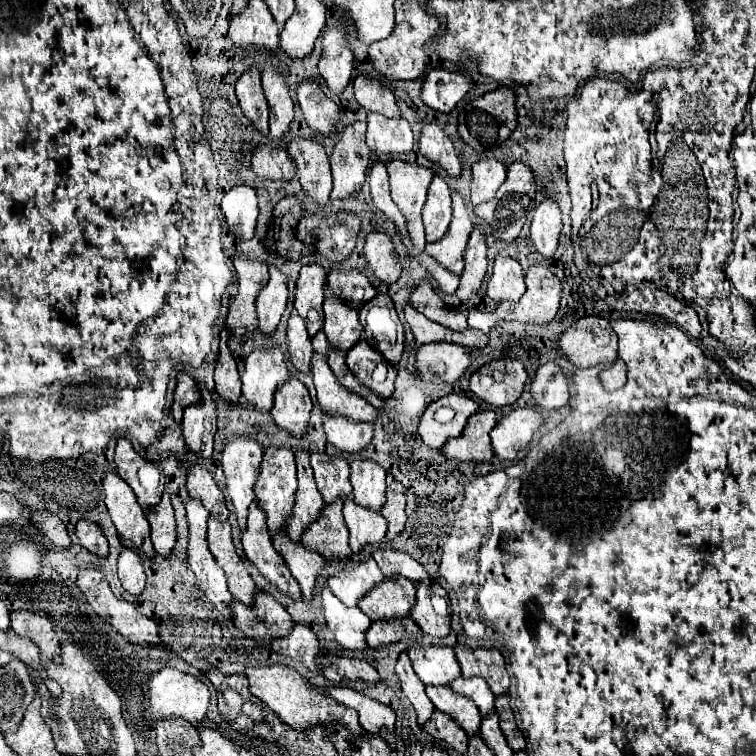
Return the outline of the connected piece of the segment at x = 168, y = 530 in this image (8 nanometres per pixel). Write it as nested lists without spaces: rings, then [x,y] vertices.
[[[164,493],[162,501],[152,507],[152,511],[146,513],[148,523],[152,527],[152,543],[158,555],[170,557],[172,547],[176,543],[176,521],[174,521],[174,509],[170,505],[170,495]]]

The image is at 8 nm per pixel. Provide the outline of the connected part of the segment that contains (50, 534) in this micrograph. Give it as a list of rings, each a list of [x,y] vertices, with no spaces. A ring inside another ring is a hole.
[[[36,511],[36,513],[32,515],[30,523],[32,523],[34,527],[38,527],[40,533],[46,535],[56,547],[60,547],[60,549],[70,547],[70,537],[68,537],[68,533],[66,533],[66,525],[64,525],[56,515],[52,515],[52,513],[48,513],[48,511]]]

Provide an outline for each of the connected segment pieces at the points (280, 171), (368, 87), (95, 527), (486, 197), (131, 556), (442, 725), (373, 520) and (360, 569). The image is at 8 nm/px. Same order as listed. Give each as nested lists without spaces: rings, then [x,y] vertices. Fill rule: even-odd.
[[[258,147],[252,155],[252,171],[262,179],[290,181],[296,175],[296,165],[288,153],[284,153],[284,149]]]
[[[368,75],[356,77],[354,97],[366,111],[380,113],[384,117],[400,117],[400,109],[394,101],[392,91],[386,89],[378,79],[370,79]]]
[[[86,519],[76,523],[76,537],[78,537],[80,545],[84,549],[88,549],[90,553],[100,555],[100,557],[108,555],[108,541],[106,541],[106,537],[104,537],[98,523],[86,521]]]
[[[484,159],[472,165],[472,187],[470,187],[470,203],[480,205],[492,201],[498,187],[506,179],[506,167],[496,159]]]
[[[122,549],[120,557],[118,557],[118,577],[122,587],[138,597],[146,585],[146,575],[144,575],[144,567],[142,561],[138,557],[138,553],[134,549]]]
[[[440,711],[432,713],[432,719],[424,725],[424,731],[428,735],[432,735],[434,739],[444,741],[448,747],[452,747],[458,753],[466,753],[466,749],[468,749],[466,733],[458,727],[458,723],[454,719],[450,719],[448,715],[442,715]]]
[[[344,499],[344,519],[350,529],[354,555],[360,555],[366,545],[382,543],[386,537],[386,519],[380,513],[358,507],[352,499]]]
[[[366,559],[354,569],[334,569],[334,573],[328,577],[328,587],[340,601],[344,601],[348,607],[354,607],[368,591],[372,591],[372,585],[380,581],[384,581],[384,575],[378,569],[376,561]]]

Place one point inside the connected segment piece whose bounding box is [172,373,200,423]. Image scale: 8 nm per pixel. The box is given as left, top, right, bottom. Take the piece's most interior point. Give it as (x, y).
(187, 393)

